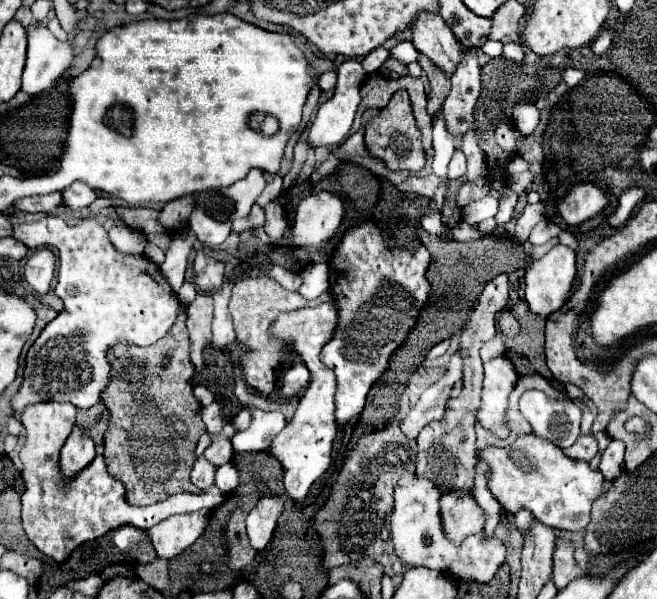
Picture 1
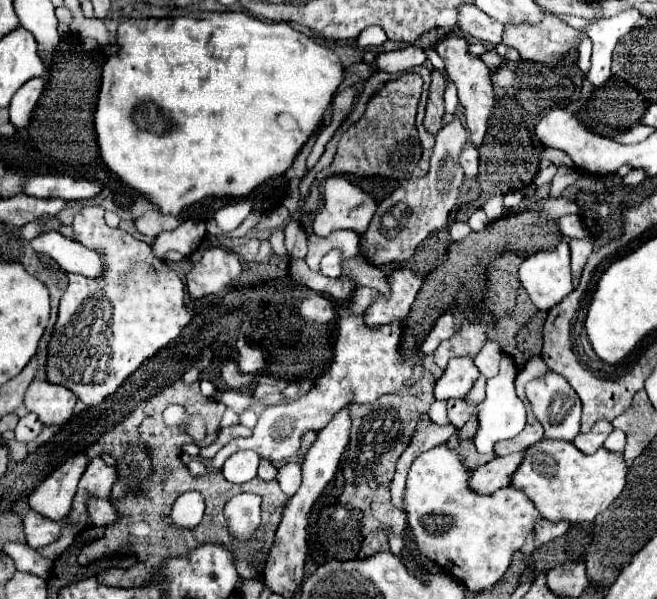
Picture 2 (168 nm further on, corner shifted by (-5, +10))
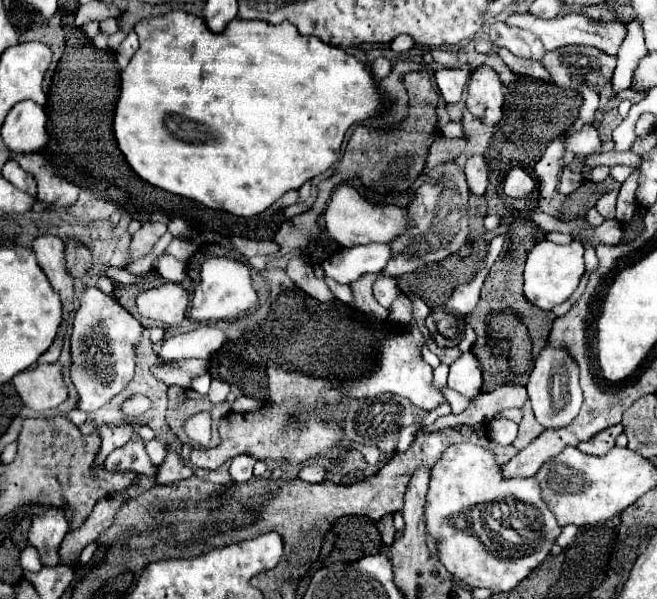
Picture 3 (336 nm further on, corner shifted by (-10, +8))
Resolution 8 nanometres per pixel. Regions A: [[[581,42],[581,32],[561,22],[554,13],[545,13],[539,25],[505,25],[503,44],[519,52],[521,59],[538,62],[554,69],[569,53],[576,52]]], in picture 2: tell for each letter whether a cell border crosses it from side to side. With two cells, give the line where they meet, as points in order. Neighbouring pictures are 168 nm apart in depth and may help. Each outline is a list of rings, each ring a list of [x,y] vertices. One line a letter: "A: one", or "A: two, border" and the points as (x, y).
A: one

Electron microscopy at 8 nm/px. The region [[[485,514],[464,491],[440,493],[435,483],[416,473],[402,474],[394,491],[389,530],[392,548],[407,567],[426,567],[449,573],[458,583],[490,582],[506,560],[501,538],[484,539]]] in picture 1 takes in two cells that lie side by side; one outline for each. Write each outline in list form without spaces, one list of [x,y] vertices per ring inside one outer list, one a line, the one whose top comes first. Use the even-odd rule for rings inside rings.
[[[416,473],[401,475],[394,491],[394,510],[389,521],[395,555],[407,567],[426,567],[449,573],[458,583],[490,582],[506,560],[506,546],[501,538],[484,539],[482,533],[467,536],[460,544],[451,543],[442,527],[440,496],[442,493],[428,478],[419,477]]]
[[[464,491],[442,493],[439,505],[444,534],[451,543],[460,544],[467,536],[482,533],[485,514],[472,495],[464,495]]]

